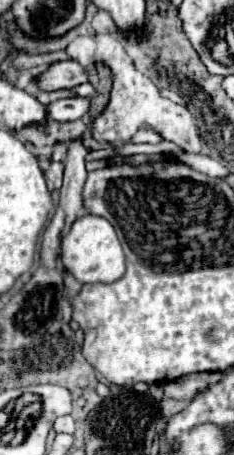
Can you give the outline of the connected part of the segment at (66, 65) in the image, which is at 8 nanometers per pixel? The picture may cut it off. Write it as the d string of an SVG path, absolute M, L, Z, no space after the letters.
M63 60L51 64L35 78L35 86L39 90L59 90L59 88L75 88L87 82L87 70L75 60Z

